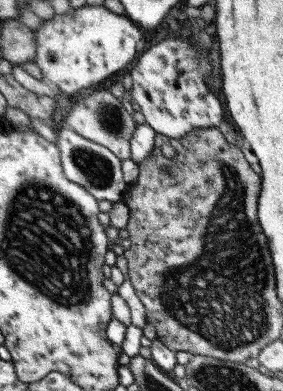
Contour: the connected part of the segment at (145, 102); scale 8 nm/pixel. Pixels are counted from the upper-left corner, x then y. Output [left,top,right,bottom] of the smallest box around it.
[130,38,222,138]

